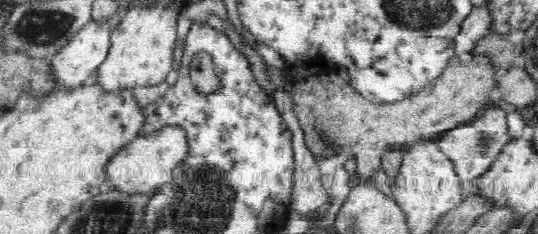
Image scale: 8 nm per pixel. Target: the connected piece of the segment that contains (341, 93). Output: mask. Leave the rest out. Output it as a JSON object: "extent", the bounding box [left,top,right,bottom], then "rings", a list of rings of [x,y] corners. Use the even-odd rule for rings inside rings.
{"extent":[292,54,498,181],"rings":[[[456,54],[452,55],[449,58],[449,61],[447,62],[447,65],[445,66],[444,70],[442,71],[442,74],[438,76],[438,78],[435,78],[433,81],[430,81],[427,85],[424,85],[422,87],[422,90],[419,90],[416,92],[416,94],[412,94],[409,98],[406,98],[404,100],[400,100],[398,102],[394,103],[383,103],[383,104],[377,104],[370,100],[367,100],[366,98],[363,98],[359,92],[351,85],[350,82],[346,82],[346,80],[343,80],[340,75],[338,75],[338,72],[333,70],[331,72],[322,72],[320,74],[314,74],[314,75],[308,75],[303,81],[295,81],[292,83],[292,98],[293,98],[293,108],[292,111],[294,111],[294,115],[296,115],[296,118],[300,122],[301,129],[304,131],[305,134],[305,140],[307,143],[307,146],[310,148],[310,151],[314,154],[314,158],[316,158],[318,155],[335,155],[338,154],[338,151],[341,148],[350,147],[352,151],[352,158],[356,161],[356,174],[359,177],[363,178],[363,181],[371,181],[373,178],[373,175],[375,174],[375,171],[380,168],[380,157],[385,154],[385,151],[389,149],[389,146],[392,145],[400,145],[403,147],[406,147],[409,144],[416,143],[420,140],[433,140],[437,135],[444,133],[448,130],[453,130],[455,127],[458,127],[461,124],[464,123],[470,123],[480,114],[484,112],[484,108],[492,108],[488,106],[491,102],[497,101],[497,89],[498,89],[498,81],[496,82],[496,68],[494,68],[494,64],[492,64],[492,58],[487,56],[486,54],[482,55],[472,55],[472,58],[470,58],[470,62],[462,62],[460,58]]]}

